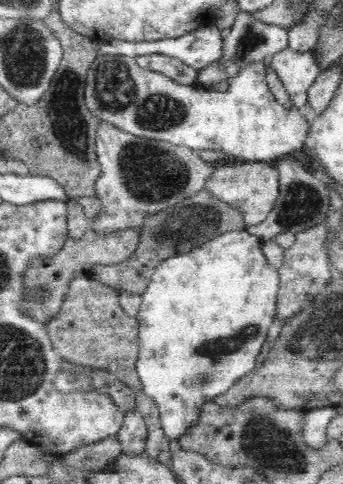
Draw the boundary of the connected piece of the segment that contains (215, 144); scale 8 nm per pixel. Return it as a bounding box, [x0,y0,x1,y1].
[85,55,311,163]

